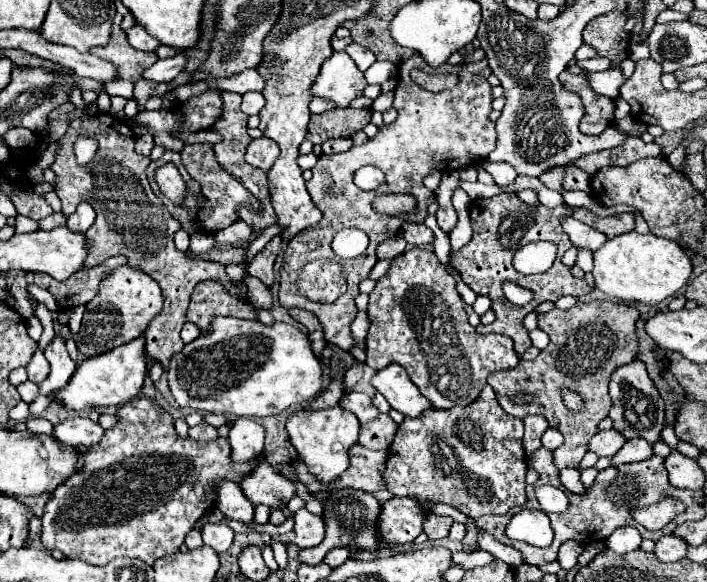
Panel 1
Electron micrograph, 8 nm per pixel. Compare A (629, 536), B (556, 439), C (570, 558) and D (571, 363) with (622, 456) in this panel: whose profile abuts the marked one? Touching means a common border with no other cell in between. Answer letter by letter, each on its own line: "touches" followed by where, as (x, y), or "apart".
A: apart
B: apart
C: apart
D: apart

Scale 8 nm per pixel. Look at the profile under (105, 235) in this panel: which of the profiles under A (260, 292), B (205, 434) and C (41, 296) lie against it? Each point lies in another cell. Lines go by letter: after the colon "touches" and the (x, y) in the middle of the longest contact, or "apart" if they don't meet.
A: touches (246, 288)
B: apart
C: apart

